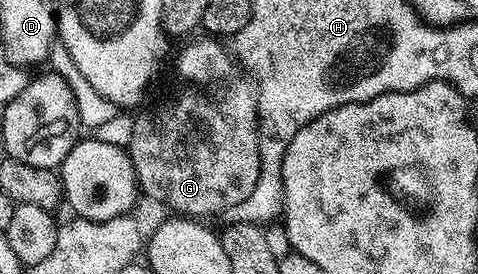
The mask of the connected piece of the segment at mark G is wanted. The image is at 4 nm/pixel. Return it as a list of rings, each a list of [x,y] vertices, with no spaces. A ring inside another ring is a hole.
[[[206,39],[208,41],[196,41],[193,45],[188,45],[180,53],[180,59],[176,63],[176,73],[180,76],[180,81],[184,86],[180,89],[180,94],[173,99],[169,105],[160,105],[153,113],[135,114],[134,117],[134,139],[130,146],[132,155],[132,166],[136,171],[136,181],[139,190],[152,201],[157,201],[160,205],[165,205],[168,209],[173,209],[173,214],[183,215],[188,219],[208,219],[215,213],[227,214],[238,203],[242,203],[254,191],[254,183],[258,183],[260,174],[260,122],[256,115],[256,86],[246,76],[243,69],[234,60],[231,52],[219,45],[216,39]]]

